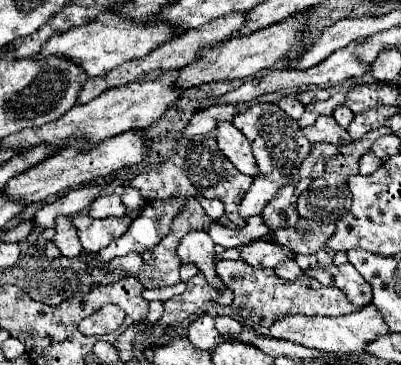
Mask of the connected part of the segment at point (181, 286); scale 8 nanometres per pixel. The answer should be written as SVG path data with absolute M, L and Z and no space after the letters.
M178 283L174 287L160 287L160 289L146 289L144 291L144 299L148 301L168 301L180 293L184 293L186 283Z

